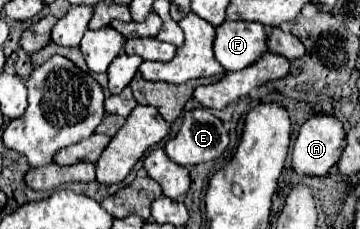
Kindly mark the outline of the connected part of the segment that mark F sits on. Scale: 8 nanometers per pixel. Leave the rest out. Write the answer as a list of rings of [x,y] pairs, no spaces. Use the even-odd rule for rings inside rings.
[[[226,20],[216,28],[214,56],[226,72],[244,70],[268,52],[266,34],[258,22]]]

